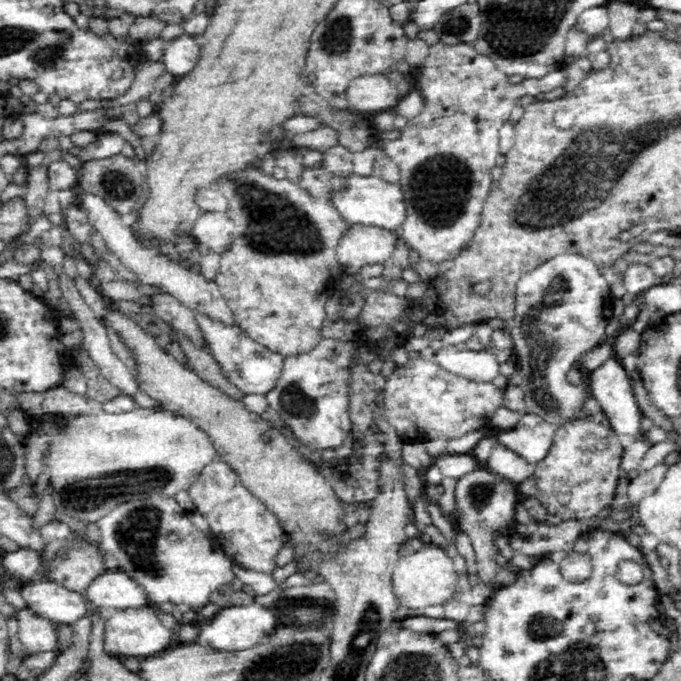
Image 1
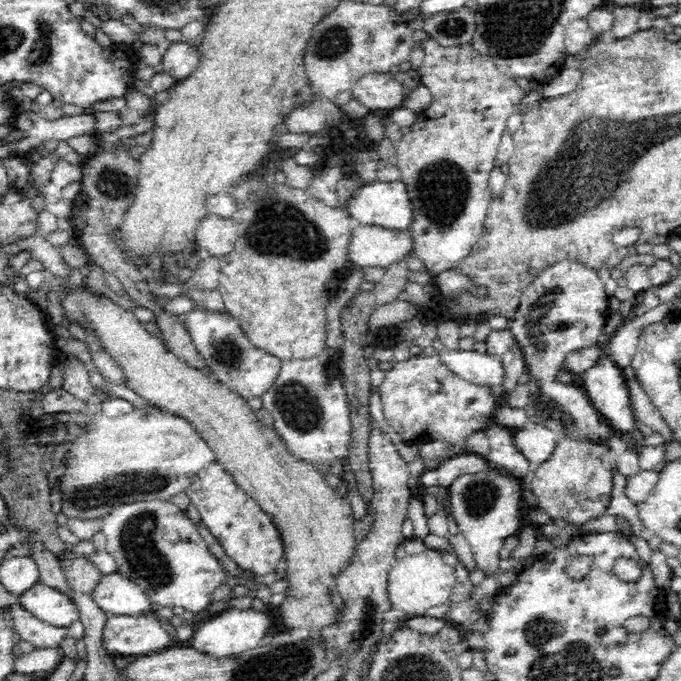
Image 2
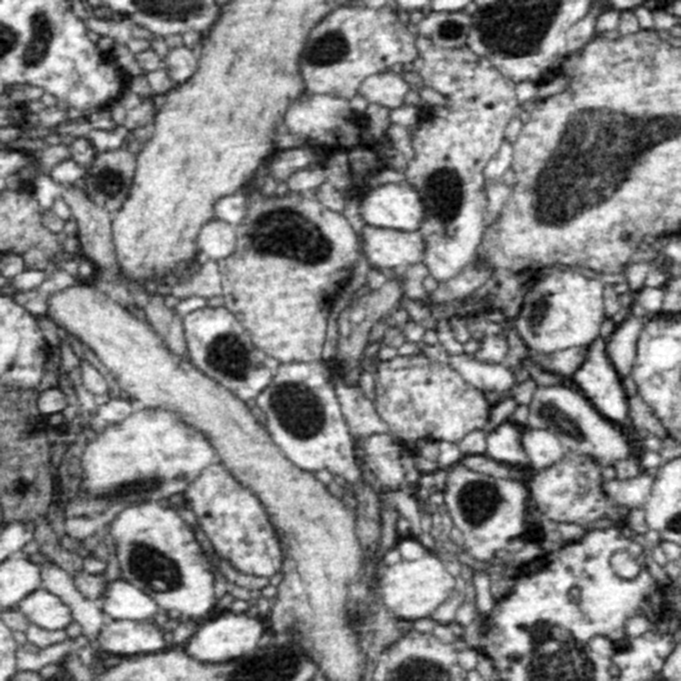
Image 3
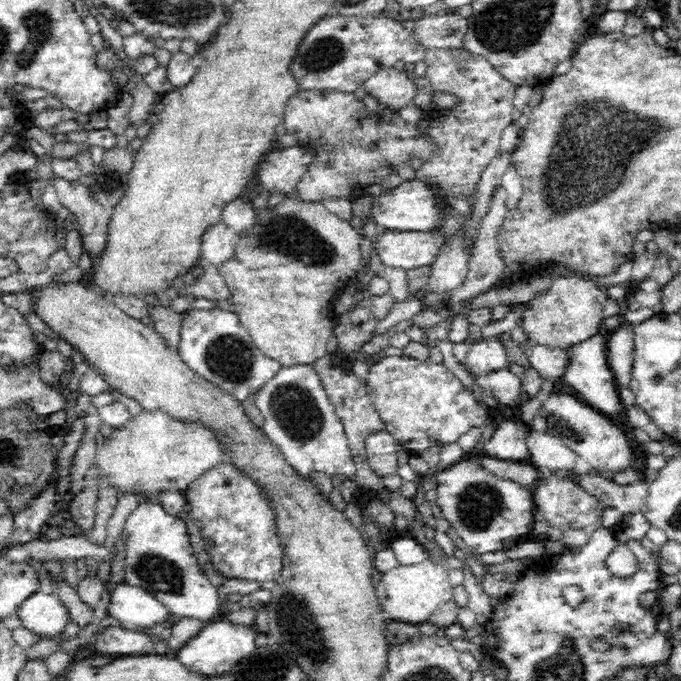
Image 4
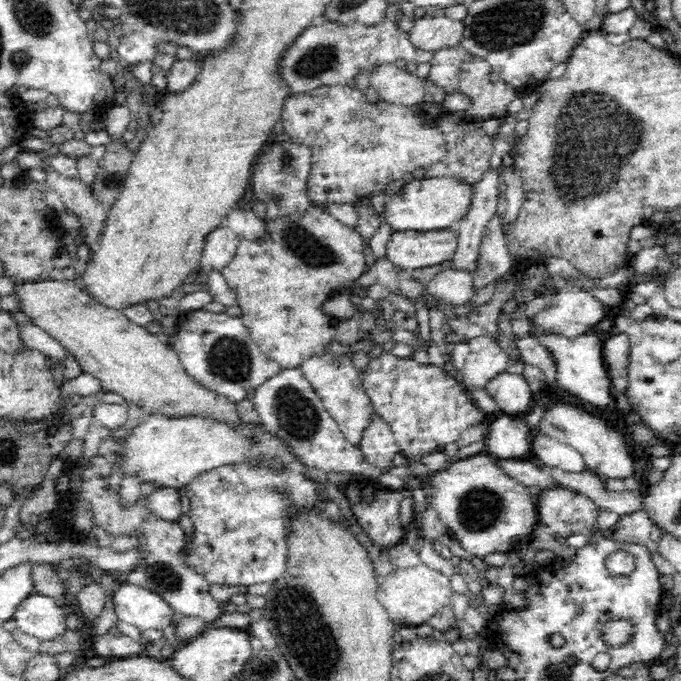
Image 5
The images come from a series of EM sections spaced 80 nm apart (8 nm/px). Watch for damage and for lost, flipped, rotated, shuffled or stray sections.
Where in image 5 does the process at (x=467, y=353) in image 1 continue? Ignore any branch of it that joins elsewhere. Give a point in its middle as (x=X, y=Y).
(x=513, y=394)

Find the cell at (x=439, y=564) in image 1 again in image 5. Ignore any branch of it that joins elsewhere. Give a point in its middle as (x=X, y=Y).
(x=412, y=596)

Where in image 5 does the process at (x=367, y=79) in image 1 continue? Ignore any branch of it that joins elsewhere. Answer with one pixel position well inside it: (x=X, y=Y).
(x=394, y=85)

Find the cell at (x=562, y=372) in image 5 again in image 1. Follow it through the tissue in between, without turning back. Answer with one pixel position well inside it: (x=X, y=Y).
(x=613, y=391)

